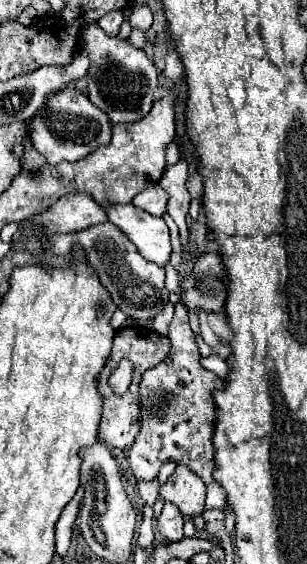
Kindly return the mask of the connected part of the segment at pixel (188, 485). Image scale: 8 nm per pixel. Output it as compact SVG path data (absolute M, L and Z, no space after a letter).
M175 468L161 486L159 496L173 502L183 516L201 516L205 512L205 484L189 468Z

